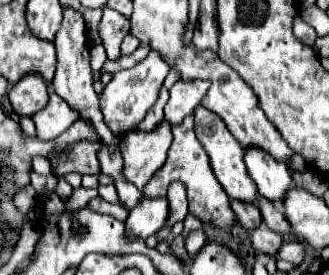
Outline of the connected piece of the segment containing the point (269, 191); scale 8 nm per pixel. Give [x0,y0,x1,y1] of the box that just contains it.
[245,149,293,201]

